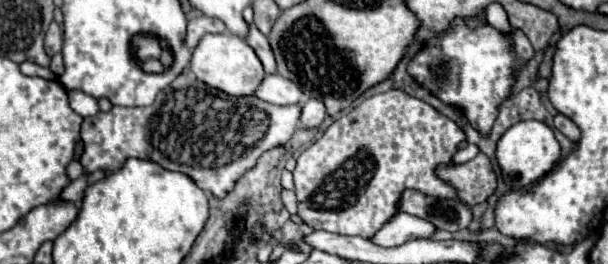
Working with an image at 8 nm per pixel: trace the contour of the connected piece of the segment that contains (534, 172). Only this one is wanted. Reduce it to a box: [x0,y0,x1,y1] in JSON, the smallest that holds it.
[496,120,562,188]

